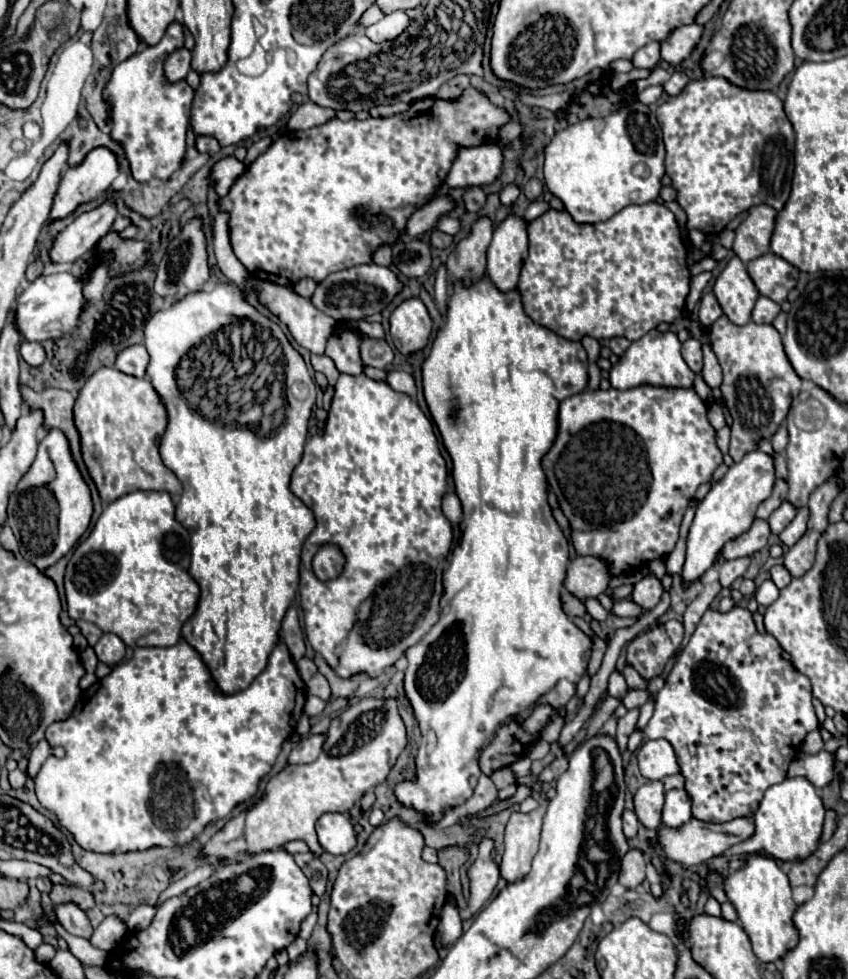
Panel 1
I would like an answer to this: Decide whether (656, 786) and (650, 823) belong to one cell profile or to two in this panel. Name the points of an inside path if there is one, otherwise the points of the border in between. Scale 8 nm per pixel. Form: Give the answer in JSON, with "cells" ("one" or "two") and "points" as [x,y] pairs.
{"cells":"one","points":[[643,799]]}

